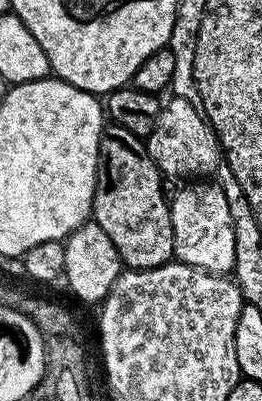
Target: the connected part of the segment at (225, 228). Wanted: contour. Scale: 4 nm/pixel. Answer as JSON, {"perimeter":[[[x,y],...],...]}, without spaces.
{"perimeter":[[[192,181],[176,196],[171,196],[172,236],[174,255],[182,263],[216,274],[231,274],[235,270],[234,225],[230,217],[230,205],[226,205],[226,193],[215,181]]]}

